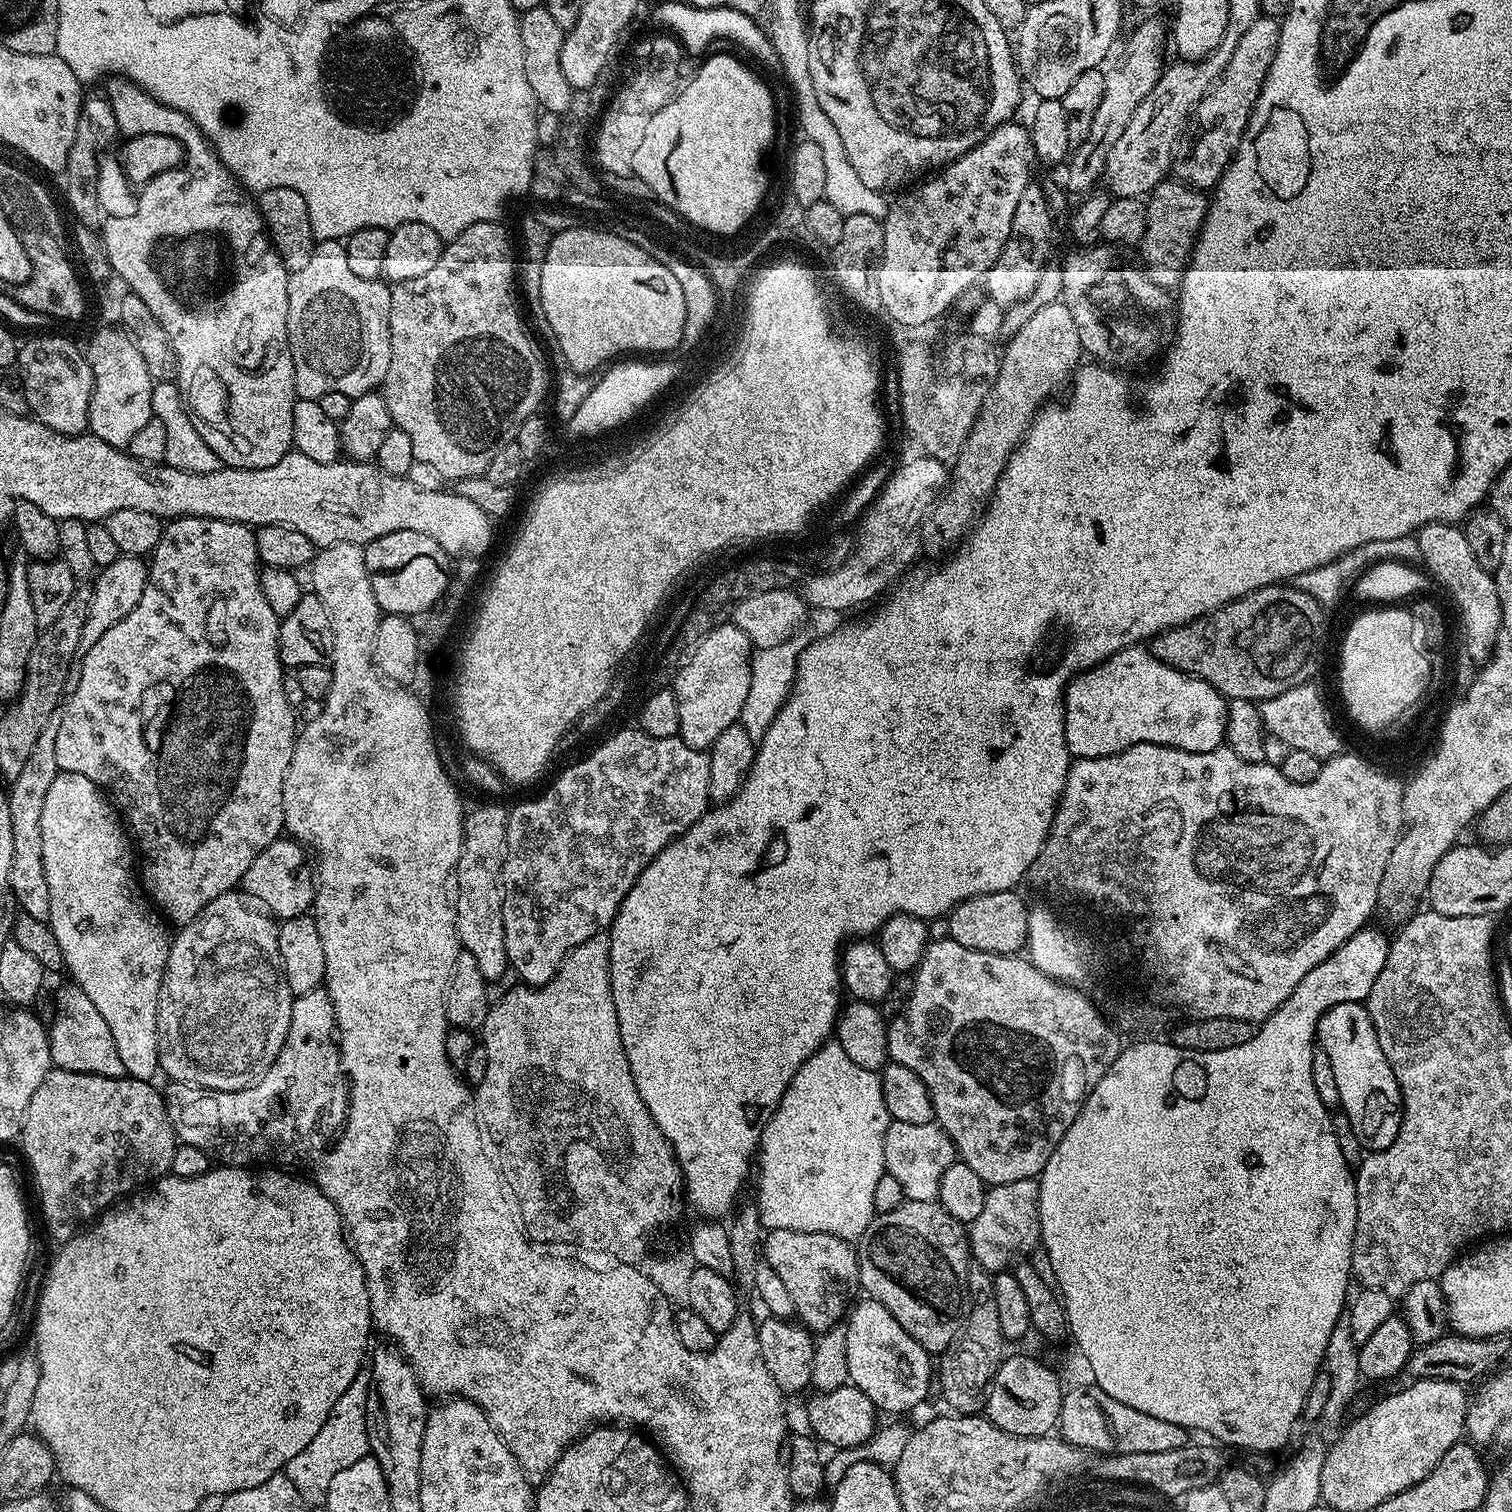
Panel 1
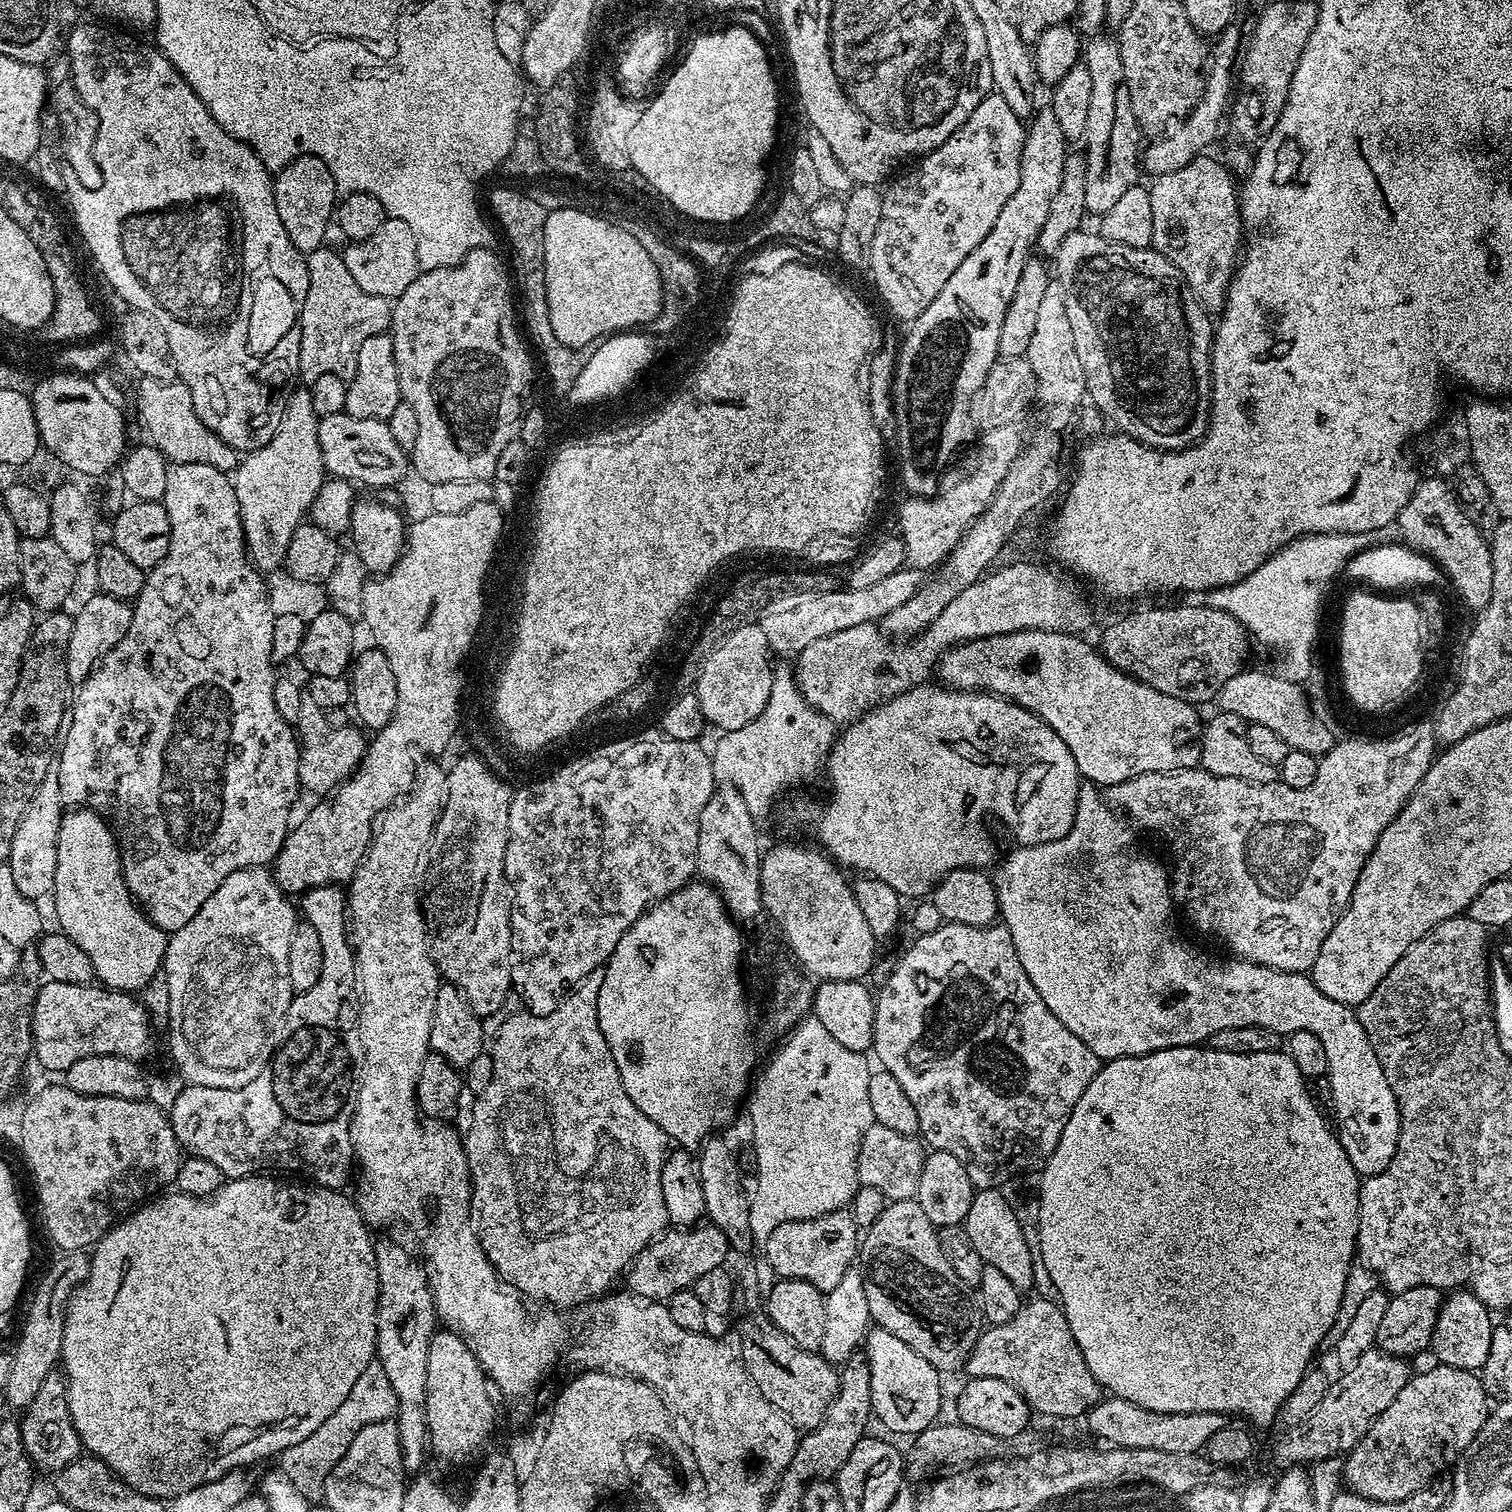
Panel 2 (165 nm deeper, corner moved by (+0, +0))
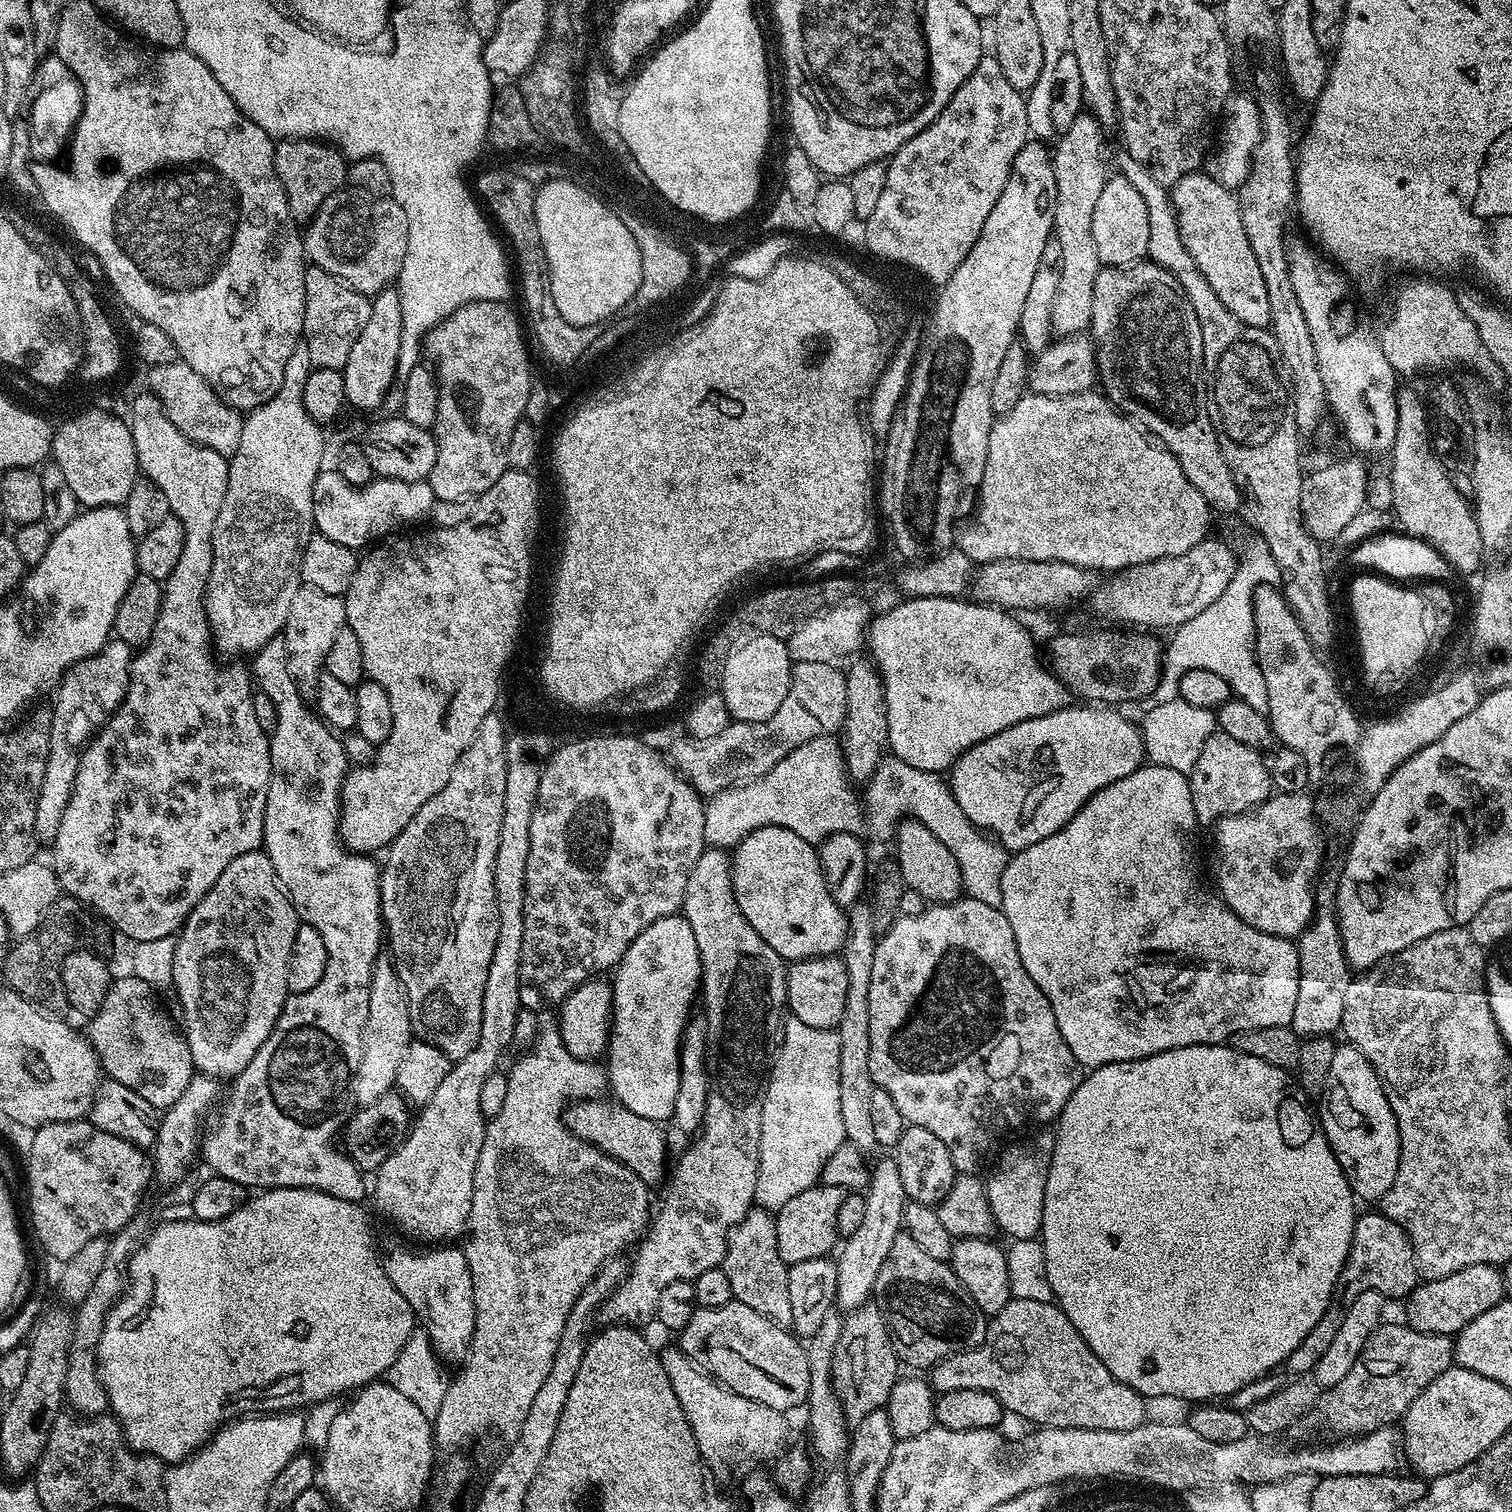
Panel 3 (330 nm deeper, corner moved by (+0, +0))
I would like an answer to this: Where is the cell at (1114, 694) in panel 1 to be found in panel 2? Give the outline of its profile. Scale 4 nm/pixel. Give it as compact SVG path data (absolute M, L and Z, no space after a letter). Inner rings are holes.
M1025 628L1023 632L1007 632L1001 636L984 636L980 640L969 640L966 644L957 644L955 648L948 649L938 661L938 672L940 668L939 679L945 685L951 688L961 690L979 690L981 692L990 692L993 696L1002 696L1020 704L1026 710L1030 710L1035 716L1038 716L1062 742L1066 742L1066 750L1074 754L1074 762L1078 766L1081 777L1087 783L1097 786L1107 786L1126 782L1138 774L1147 772L1173 772L1183 768L1195 768L1200 762L1200 734L1202 731L1202 716L1199 716L1197 705L1188 704L1182 698L1170 698L1170 694L1162 694L1162 690L1154 690L1154 686L1143 684L1141 680L1136 680L1132 676L1126 675L1122 670L1115 668L1107 660L1104 653L1092 648L1084 641L1085 637L1080 634L1070 632L1043 632L1037 628Z

